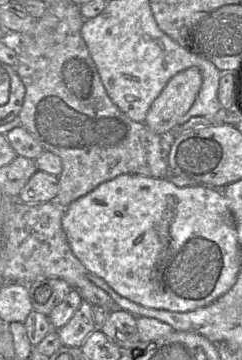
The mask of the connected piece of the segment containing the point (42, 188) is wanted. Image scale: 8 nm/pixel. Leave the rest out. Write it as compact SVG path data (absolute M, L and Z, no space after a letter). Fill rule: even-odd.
M38 170L23 187L18 200L26 204L42 204L55 201L58 192L58 176Z

